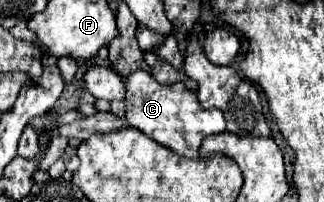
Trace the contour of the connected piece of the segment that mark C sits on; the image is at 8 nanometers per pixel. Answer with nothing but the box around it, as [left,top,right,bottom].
[126,70,224,158]

